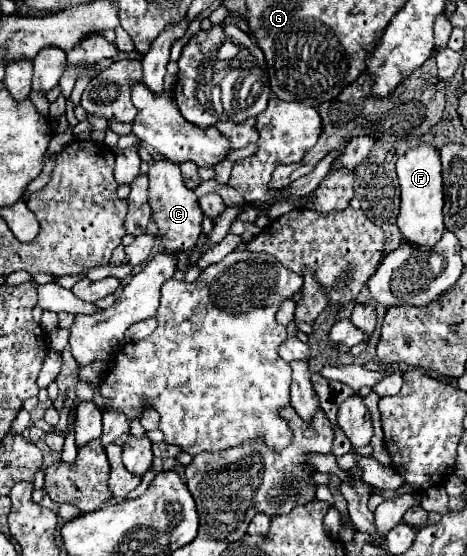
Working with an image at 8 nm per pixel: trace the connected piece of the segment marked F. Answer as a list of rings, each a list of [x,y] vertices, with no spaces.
[[[426,142],[416,144],[406,154],[396,160],[396,172],[400,180],[400,214],[398,228],[402,232],[402,240],[412,244],[434,246],[444,232],[444,190],[442,190],[442,162],[438,148],[432,148]]]

